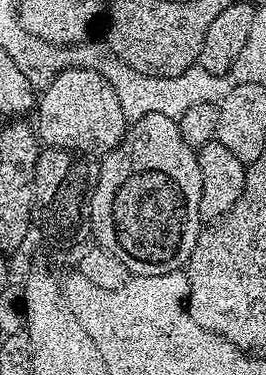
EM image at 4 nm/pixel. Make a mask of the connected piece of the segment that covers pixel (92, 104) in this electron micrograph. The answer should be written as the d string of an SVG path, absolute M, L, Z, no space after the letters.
M80 64L61 72L42 91L37 102L37 115L39 114L37 133L44 147L78 152L83 156L92 156L91 154L106 156L119 147L123 135L129 129L129 120L123 115L123 105L115 89L109 84L109 80L104 78L98 69L86 70L85 66Z

